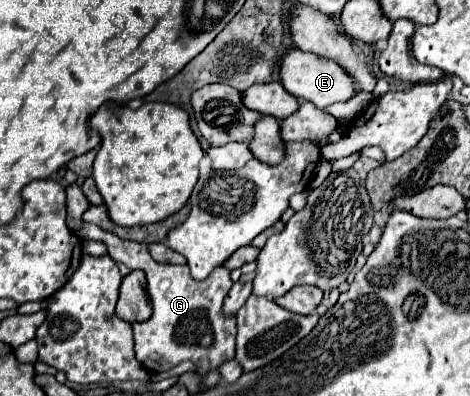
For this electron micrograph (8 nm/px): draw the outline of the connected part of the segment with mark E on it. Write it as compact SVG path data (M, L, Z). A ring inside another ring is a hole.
M291 49L285 53L285 57L281 61L281 81L283 81L283 87L291 95L295 95L297 99L311 101L319 109L325 109L331 103L349 101L351 97L361 93L361 87L355 83L355 79L343 67L339 67L335 61L317 57L313 53L303 53L301 49Z

